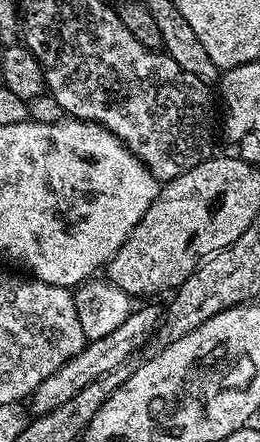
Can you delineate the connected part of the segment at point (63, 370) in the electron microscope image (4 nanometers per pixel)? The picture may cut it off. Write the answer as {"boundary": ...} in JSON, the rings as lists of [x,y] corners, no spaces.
{"boundary":[[[145,306],[139,310],[134,309],[130,311],[127,320],[119,328],[115,328],[107,336],[88,341],[84,349],[80,350],[71,360],[64,362],[47,380],[43,380],[34,394],[30,395],[29,405],[31,404],[32,413],[40,416],[54,408],[59,408],[59,405],[64,401],[71,400],[80,388],[85,388],[95,379],[122,369],[133,353],[141,349],[148,340],[150,342],[160,325],[160,319],[160,309],[157,310],[153,306]]]}

